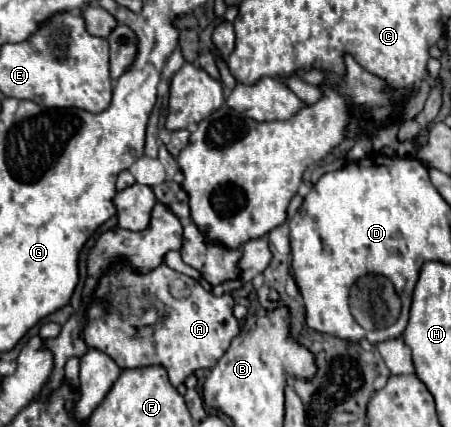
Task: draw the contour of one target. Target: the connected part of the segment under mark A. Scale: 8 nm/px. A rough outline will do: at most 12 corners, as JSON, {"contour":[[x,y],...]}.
{"contour":[[116,260],[84,340],[178,386],[240,334],[230,294]]}

